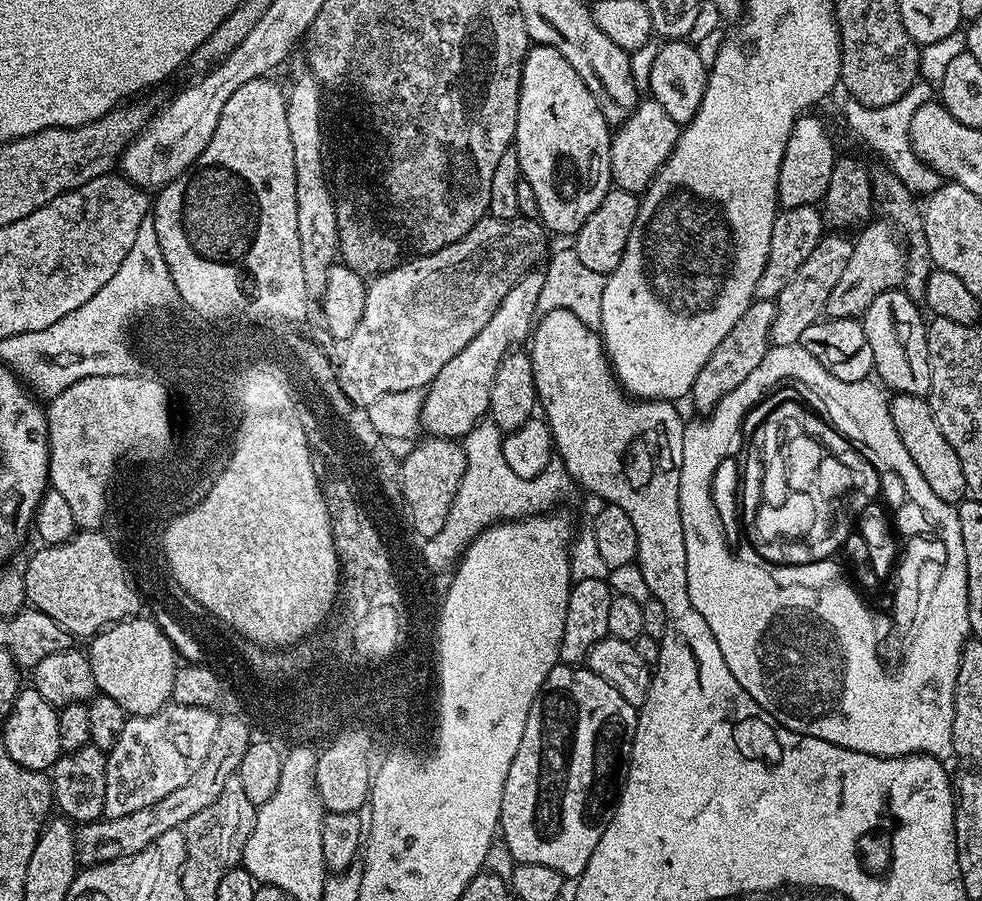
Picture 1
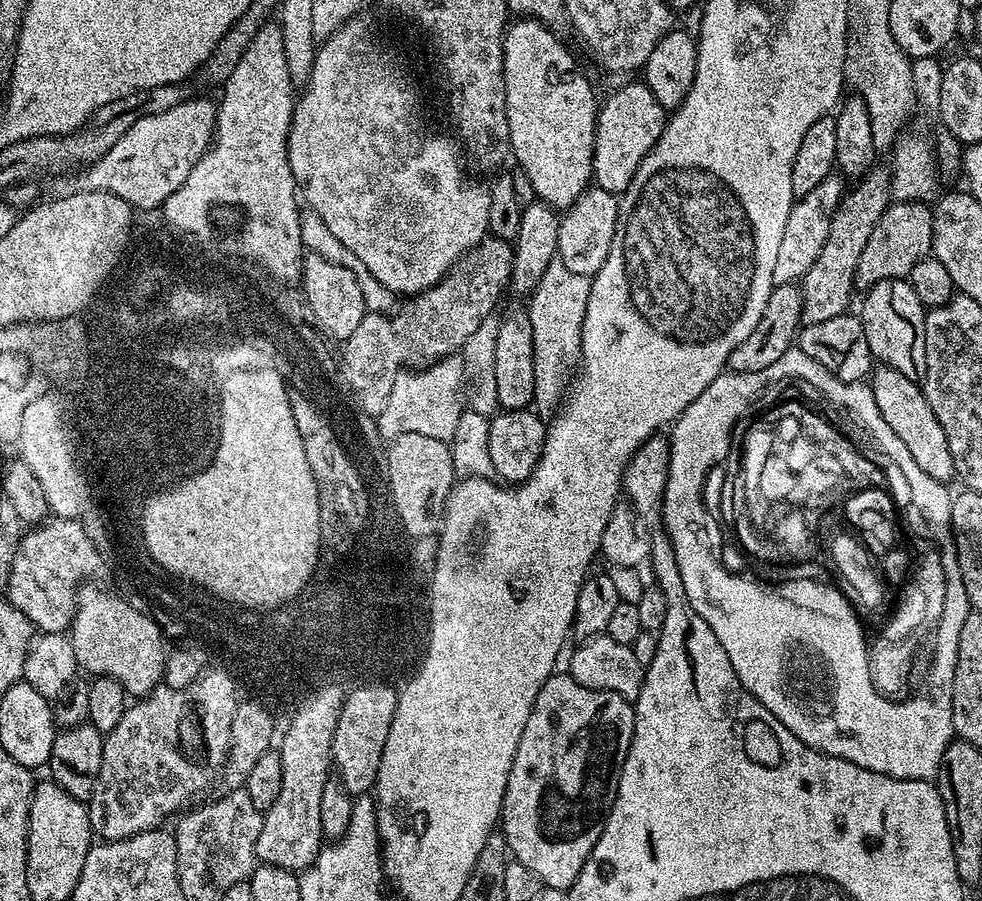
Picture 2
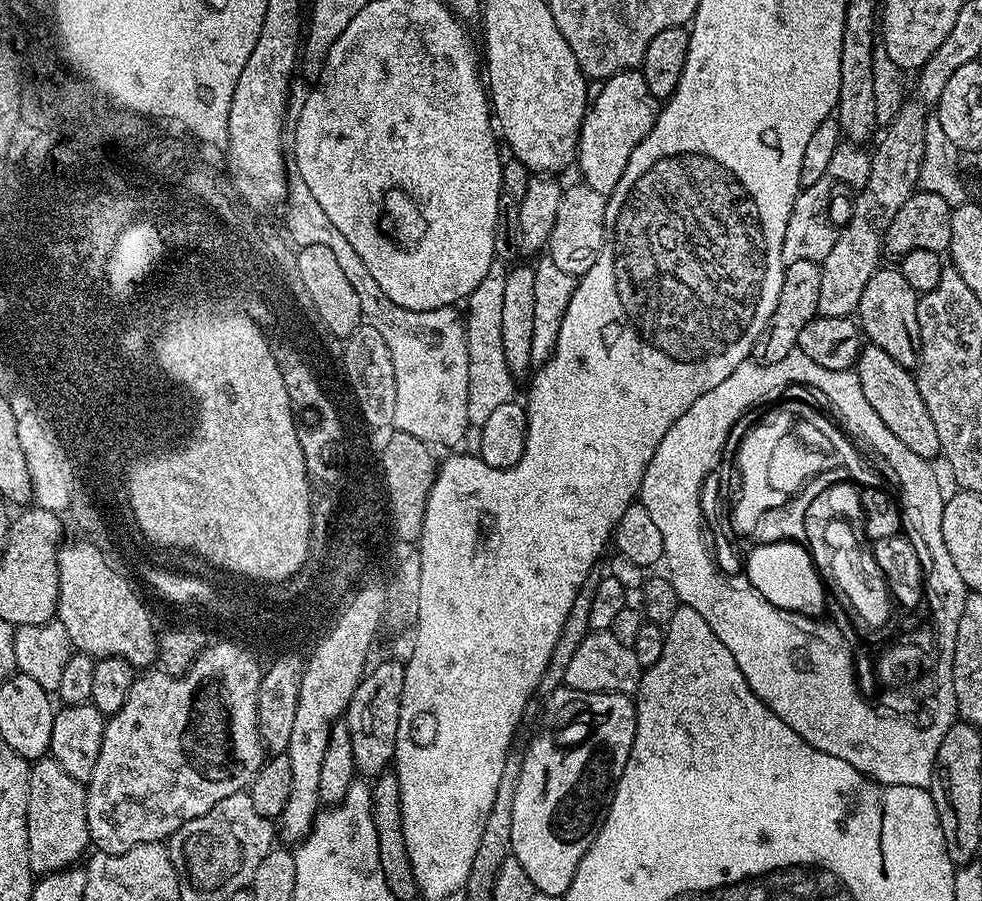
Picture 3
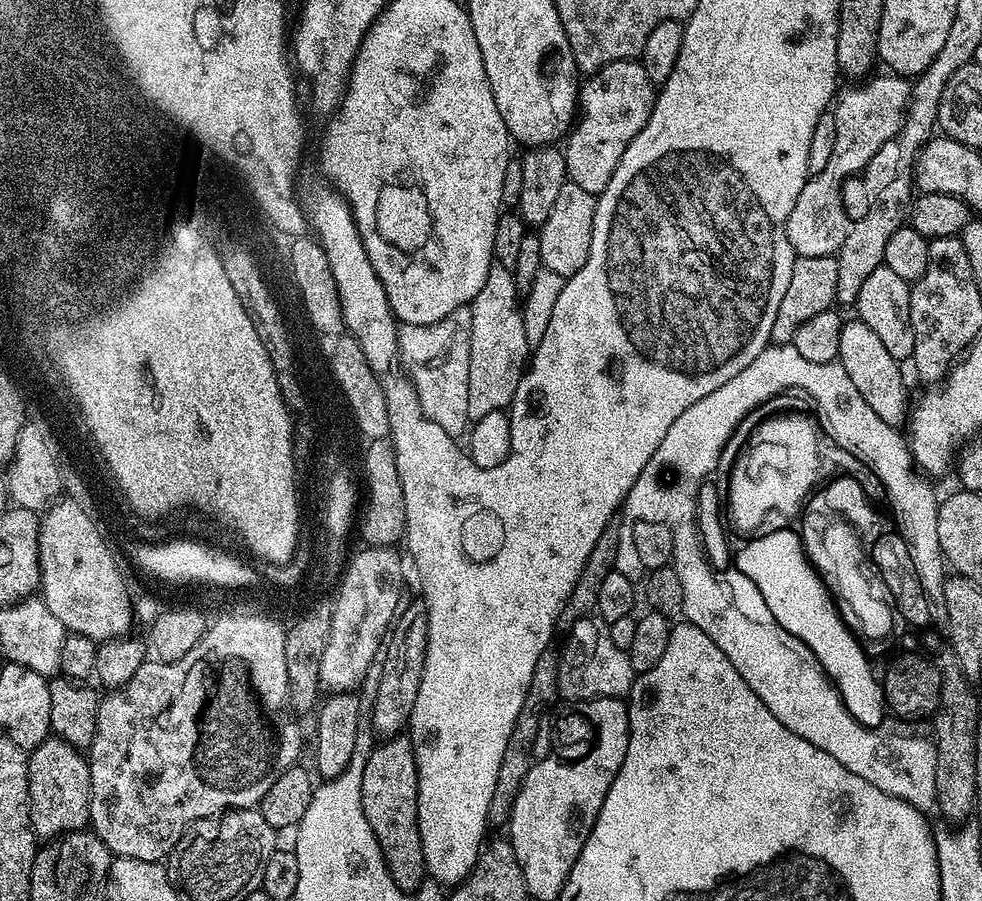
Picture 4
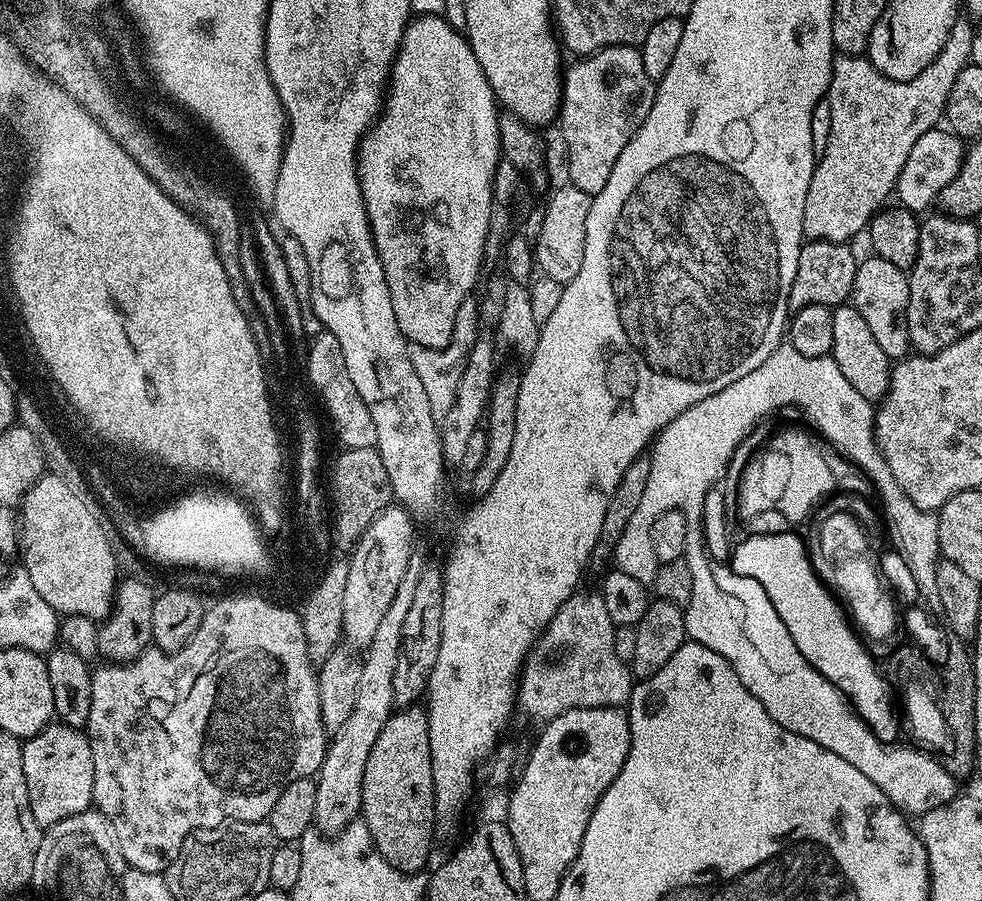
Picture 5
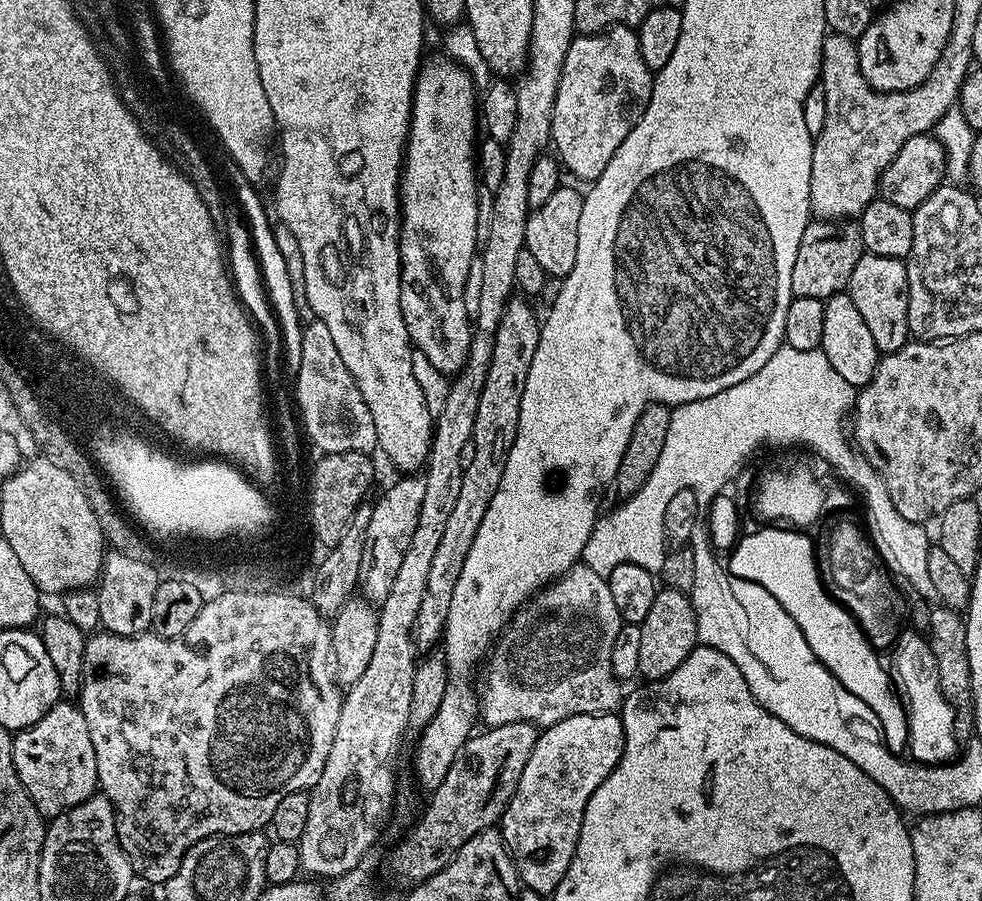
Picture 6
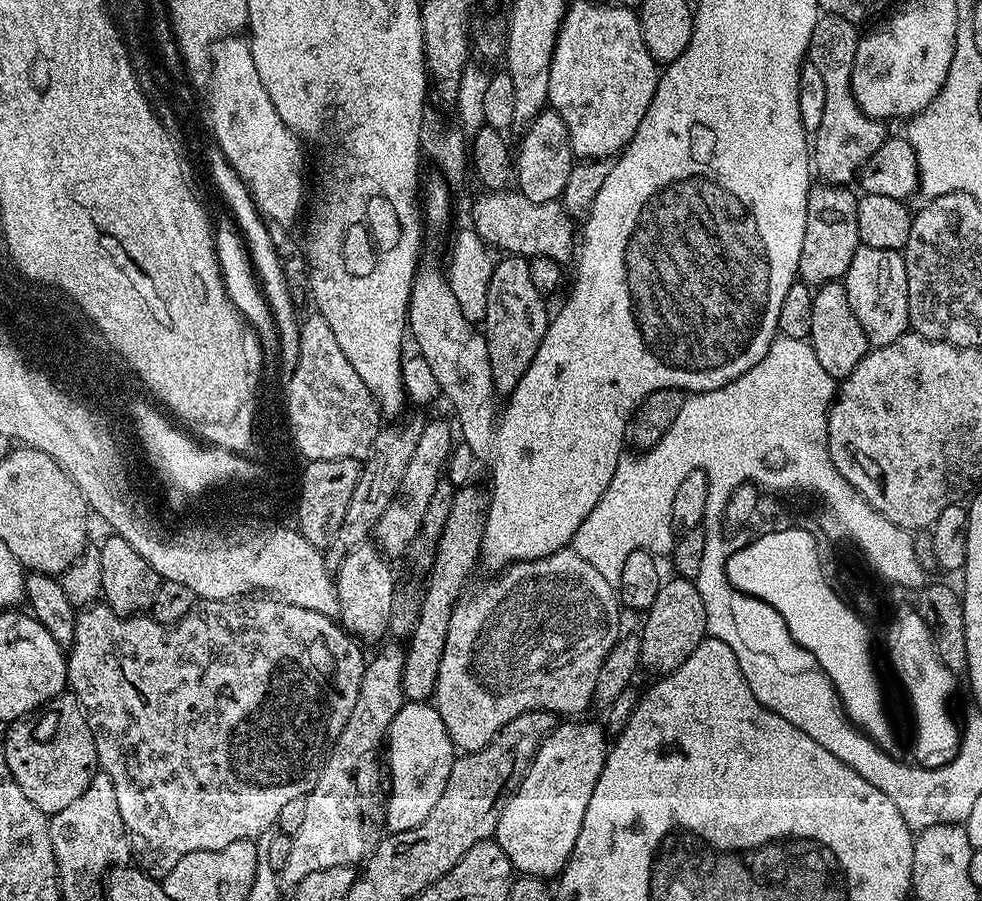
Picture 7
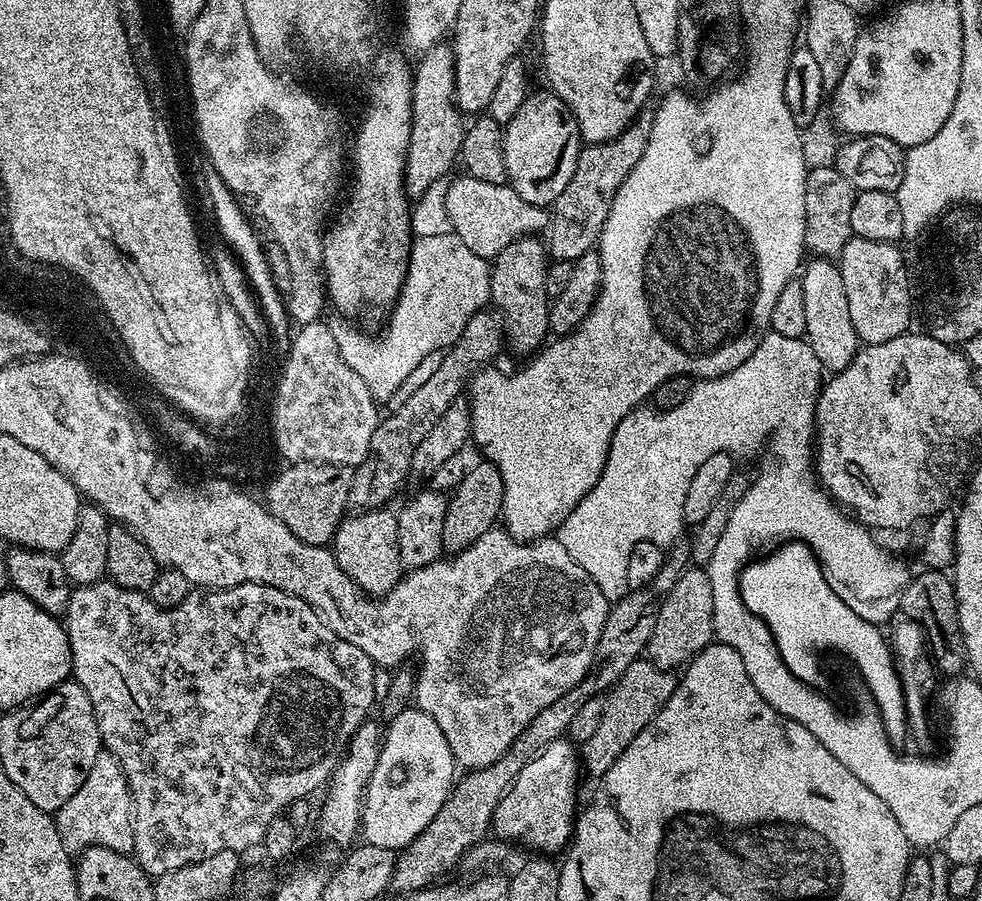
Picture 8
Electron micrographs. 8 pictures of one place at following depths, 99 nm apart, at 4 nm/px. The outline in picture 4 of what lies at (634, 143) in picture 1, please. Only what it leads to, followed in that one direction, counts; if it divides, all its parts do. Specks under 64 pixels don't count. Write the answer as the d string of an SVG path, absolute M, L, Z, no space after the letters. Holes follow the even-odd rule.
M639 59L610 62L610 66L591 73L585 80L588 81L585 84L583 81L578 88L582 115L571 129L562 151L569 181L582 186L582 190L599 194L606 190L622 154L626 154L626 146L630 146L642 126L646 126L656 105L657 89Z

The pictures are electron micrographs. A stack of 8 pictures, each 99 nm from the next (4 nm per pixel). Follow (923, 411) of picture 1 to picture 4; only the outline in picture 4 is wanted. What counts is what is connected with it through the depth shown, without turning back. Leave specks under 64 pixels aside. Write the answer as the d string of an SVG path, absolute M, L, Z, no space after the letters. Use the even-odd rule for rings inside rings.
M858 318L844 320L842 326L842 338L838 338L838 350L840 351L838 362L850 374L850 382L854 382L858 394L866 401L866 406L882 418L894 429L899 429L907 421L910 415L910 399L908 400L908 384L900 373L901 361L894 359L886 351L885 344Z

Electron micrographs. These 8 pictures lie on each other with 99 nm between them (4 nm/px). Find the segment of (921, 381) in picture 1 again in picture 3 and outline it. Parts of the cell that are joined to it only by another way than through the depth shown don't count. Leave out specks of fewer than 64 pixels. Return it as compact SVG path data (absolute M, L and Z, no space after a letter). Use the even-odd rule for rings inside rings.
M881 266L870 278L870 282L866 282L866 290L862 290L858 309L860 331L867 343L886 350L886 354L890 354L894 362L909 370L915 369L920 363L917 299L918 293L912 289L910 282L906 282L906 278L902 278L899 267Z

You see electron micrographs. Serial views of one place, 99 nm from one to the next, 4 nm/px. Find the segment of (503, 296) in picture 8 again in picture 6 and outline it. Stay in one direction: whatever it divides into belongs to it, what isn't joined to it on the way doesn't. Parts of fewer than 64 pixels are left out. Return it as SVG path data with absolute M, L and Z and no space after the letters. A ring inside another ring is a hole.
M524 298L509 300L494 334L494 354L490 356L490 370L486 370L486 382L478 398L478 414L474 414L474 458L470 466L464 468L454 511L438 542L438 551L434 553L430 566L430 578L426 582L426 594L422 596L422 607L418 610L418 618L414 618L412 637L420 650L432 650L441 643L444 619L446 614L450 614L450 598L454 598L454 582L458 582L466 554L470 554L470 546L474 543L474 534L478 534L478 526L482 526L482 518L486 518L486 510L490 510L490 502L494 502L494 494L498 494L498 482L502 482L510 446L514 446L518 438L522 394L526 390L530 362L534 362L534 350L538 350L542 335L541 317L536 317L535 310L527 303L531 304Z

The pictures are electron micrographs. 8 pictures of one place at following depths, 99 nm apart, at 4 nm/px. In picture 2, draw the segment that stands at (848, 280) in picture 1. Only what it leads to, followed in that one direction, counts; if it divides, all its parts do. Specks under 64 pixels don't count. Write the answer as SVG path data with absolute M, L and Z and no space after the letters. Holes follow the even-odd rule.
M919 200L908 203L889 203L888 209L878 218L878 226L870 234L862 258L858 261L856 283L867 290L883 280L903 280L914 270L917 262L932 255L934 222L932 208Z

